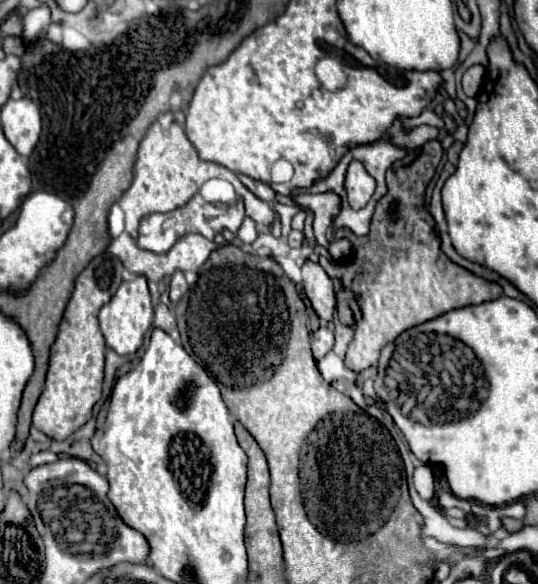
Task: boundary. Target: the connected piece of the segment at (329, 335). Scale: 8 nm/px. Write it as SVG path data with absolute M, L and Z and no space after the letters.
M323 324L315 334L313 334L313 358L321 360L329 350L333 348L333 332L327 324Z

